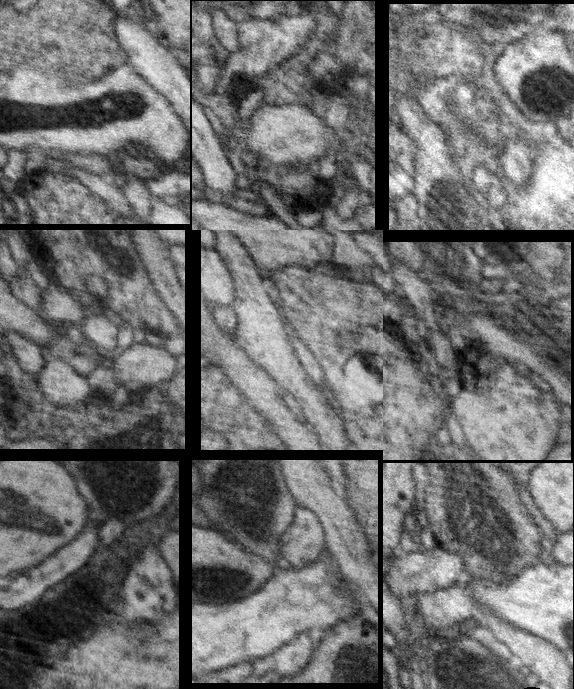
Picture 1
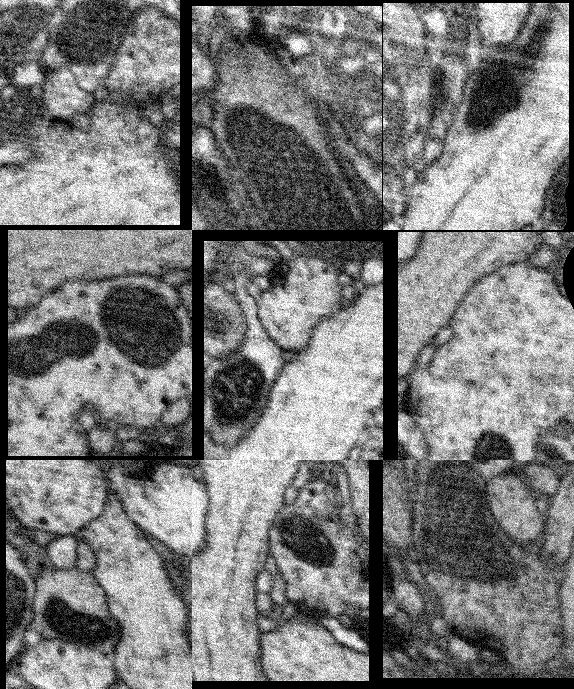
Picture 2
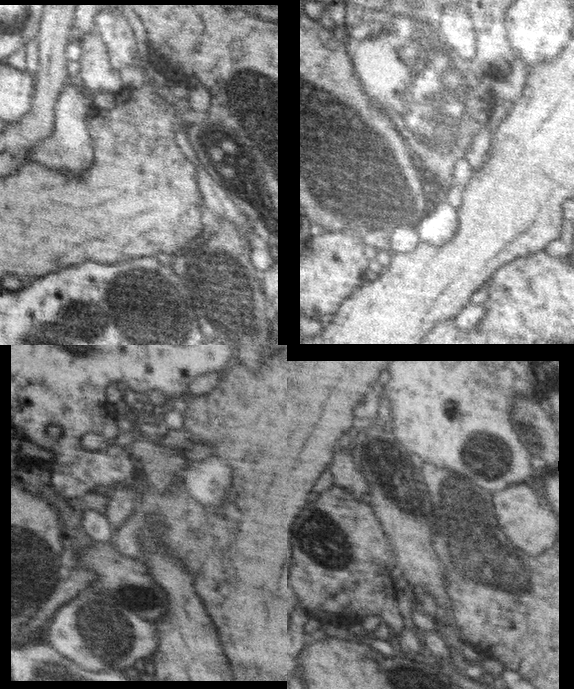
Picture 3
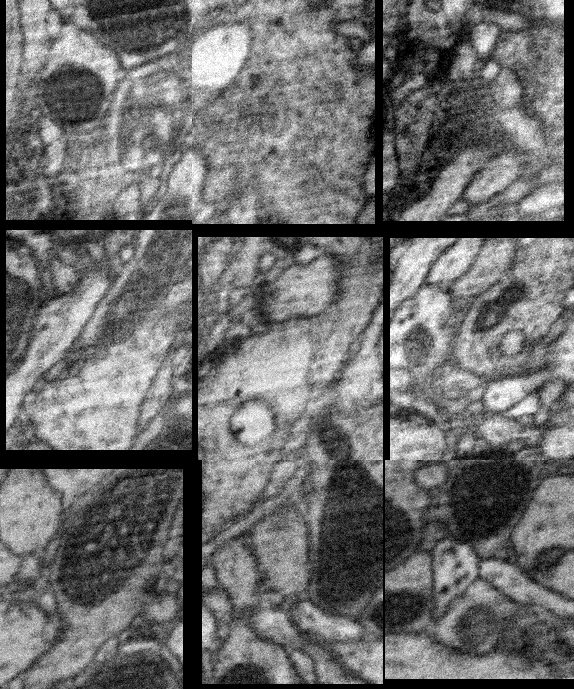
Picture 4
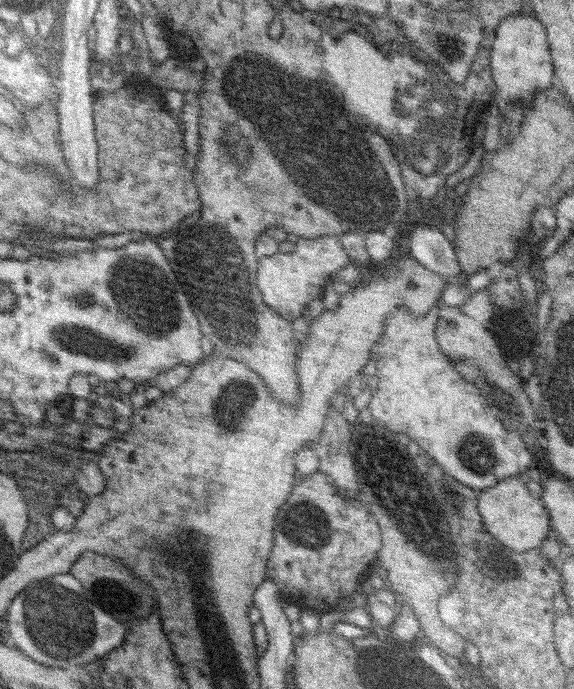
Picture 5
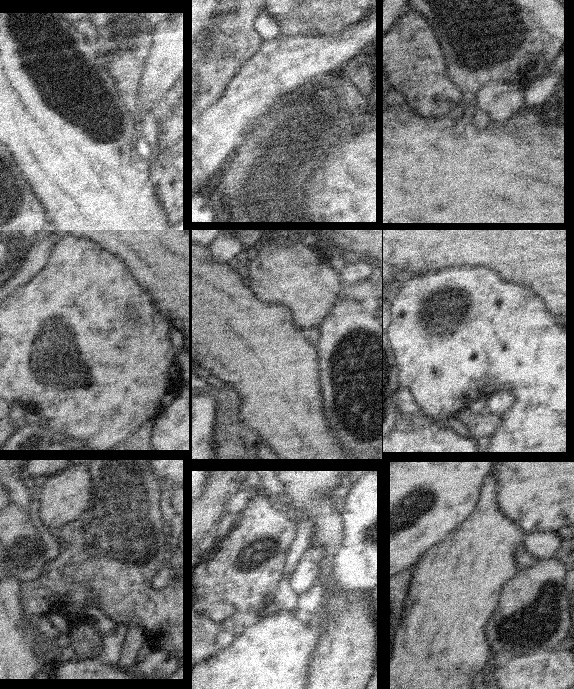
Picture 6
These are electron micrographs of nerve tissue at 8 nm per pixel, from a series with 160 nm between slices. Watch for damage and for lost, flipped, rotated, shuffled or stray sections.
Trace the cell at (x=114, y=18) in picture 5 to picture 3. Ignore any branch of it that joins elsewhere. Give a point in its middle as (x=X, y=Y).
(x=97, y=74)

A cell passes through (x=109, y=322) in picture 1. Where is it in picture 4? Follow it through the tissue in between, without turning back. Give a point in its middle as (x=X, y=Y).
(x=501, y=395)

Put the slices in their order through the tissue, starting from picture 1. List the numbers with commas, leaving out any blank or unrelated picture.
1, 4, 5, 3, 2, 6

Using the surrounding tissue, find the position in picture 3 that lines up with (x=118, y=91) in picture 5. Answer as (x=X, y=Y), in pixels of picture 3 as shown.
(x=112, y=109)

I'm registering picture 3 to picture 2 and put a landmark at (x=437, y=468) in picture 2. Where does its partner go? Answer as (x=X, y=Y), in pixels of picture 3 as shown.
(x=444, y=479)

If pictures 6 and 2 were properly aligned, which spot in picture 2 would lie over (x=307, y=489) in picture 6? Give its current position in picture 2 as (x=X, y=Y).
(x=255, y=479)

